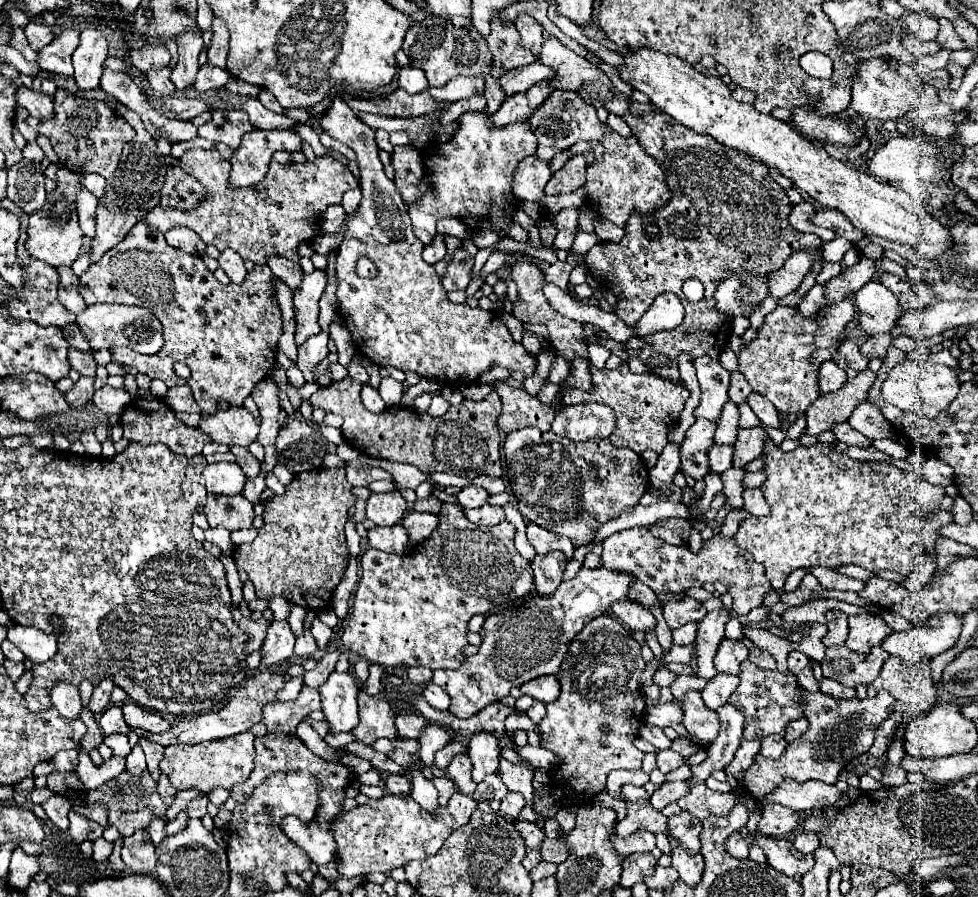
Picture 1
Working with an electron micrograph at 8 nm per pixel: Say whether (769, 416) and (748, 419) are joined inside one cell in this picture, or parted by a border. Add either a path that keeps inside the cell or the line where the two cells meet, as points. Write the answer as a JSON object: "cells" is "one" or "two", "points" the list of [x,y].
{"cells":"two","points":[[747,402],[750,405],[750,408],[752,408],[752,410],[754,411],[754,414],[758,416],[761,423]]}

